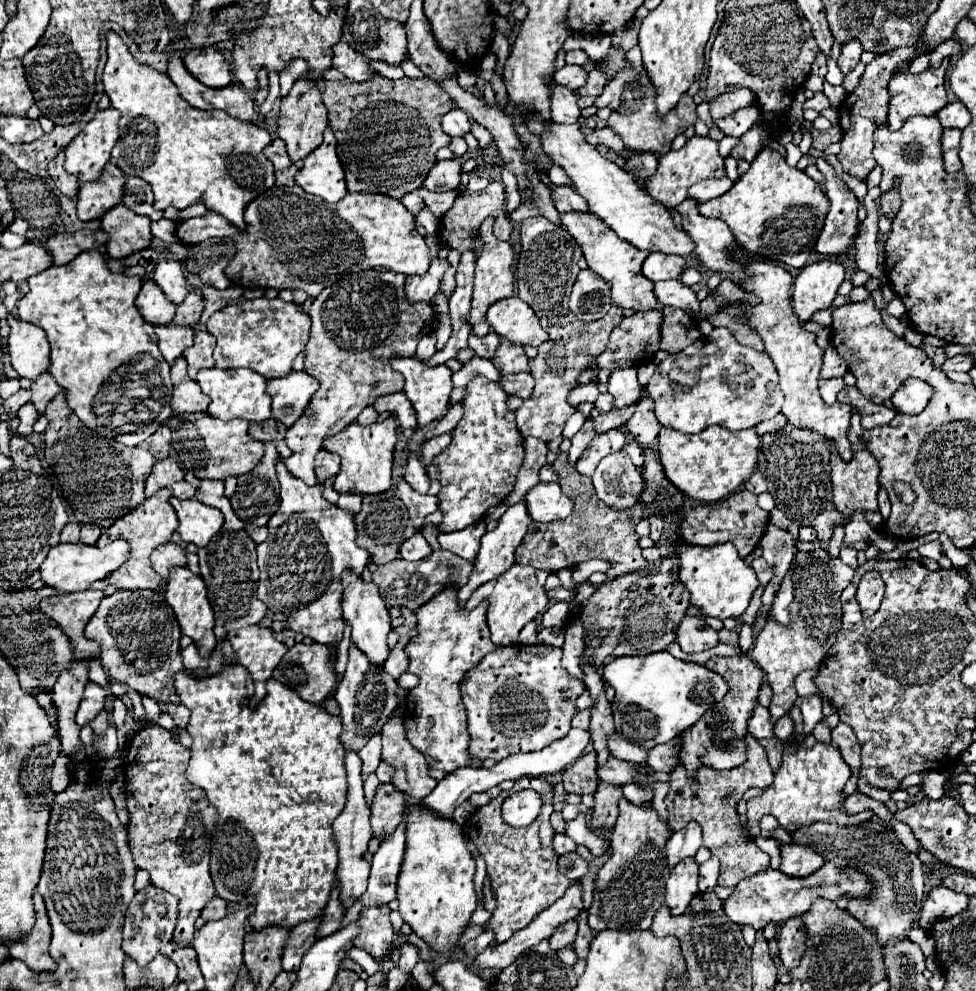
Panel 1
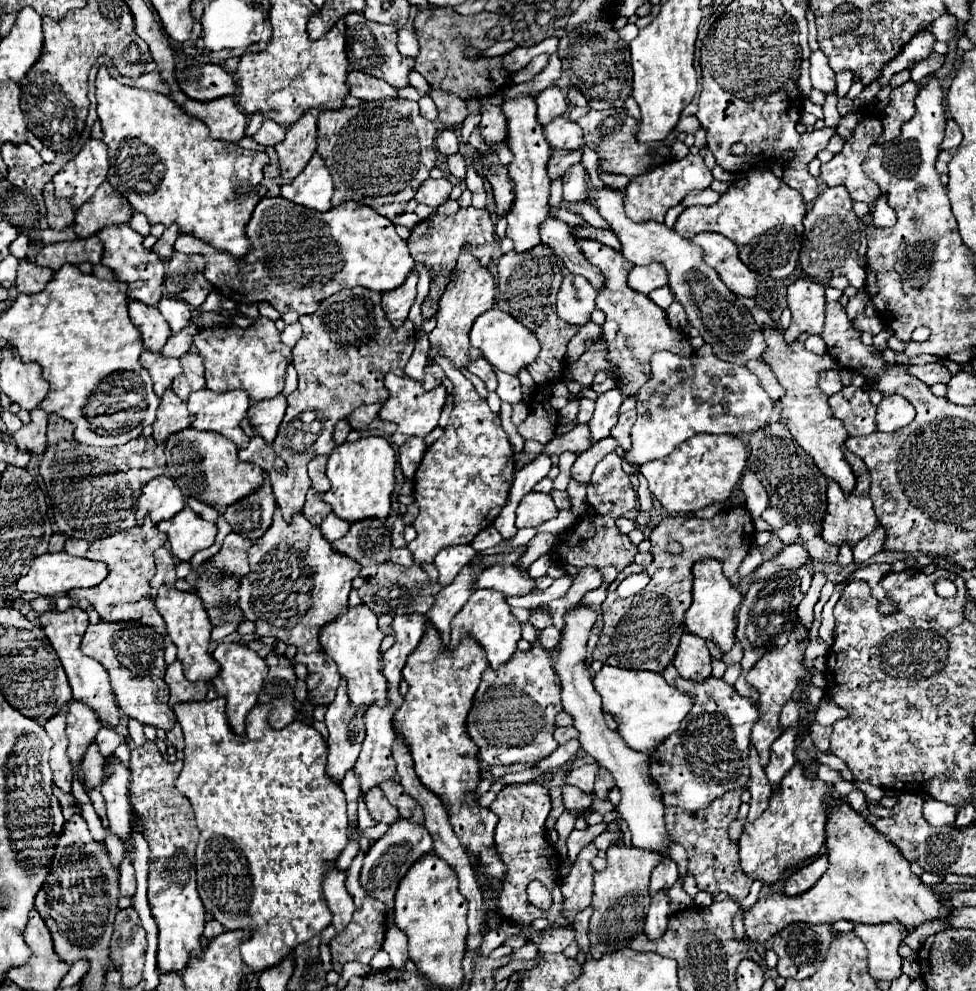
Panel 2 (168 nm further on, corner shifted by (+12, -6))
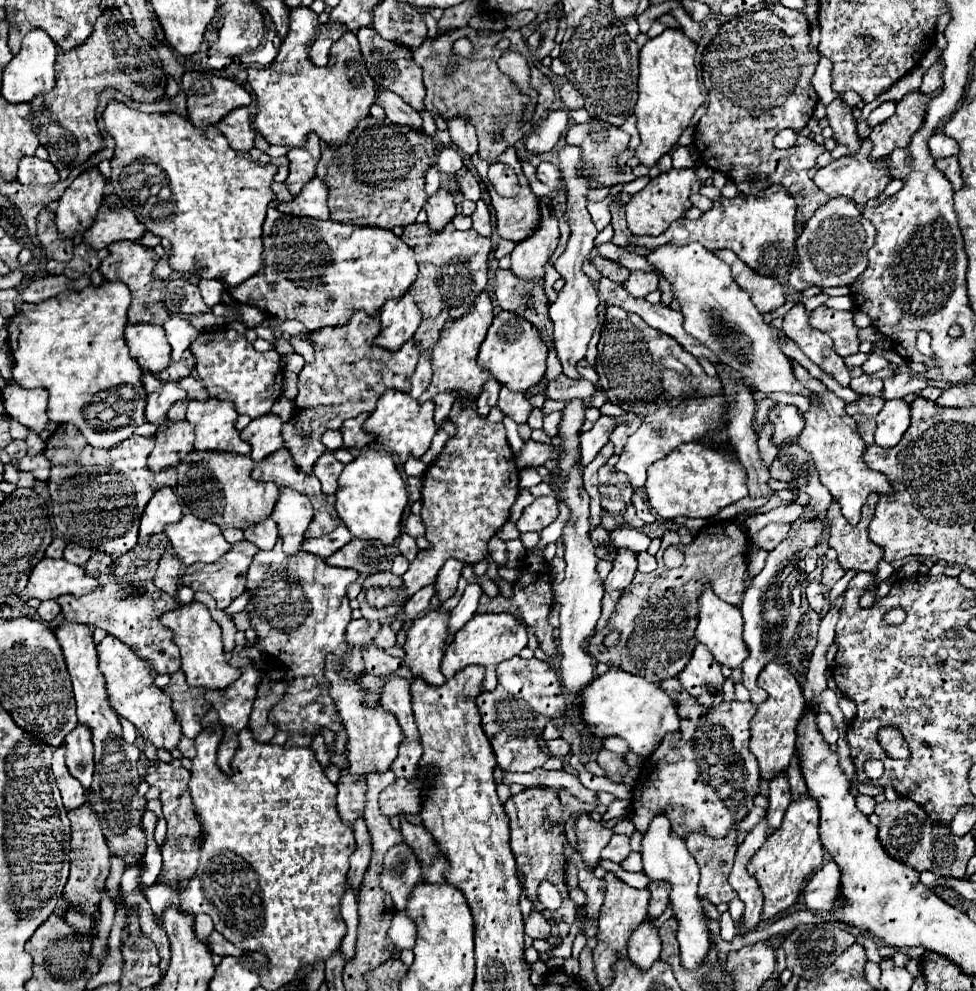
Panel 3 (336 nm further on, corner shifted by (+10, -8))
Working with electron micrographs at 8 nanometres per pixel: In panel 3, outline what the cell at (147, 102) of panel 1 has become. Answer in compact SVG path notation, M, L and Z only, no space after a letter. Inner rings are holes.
M110 102L106 106L106 110L104 110L104 126L106 126L106 132L116 140L116 156L112 158L112 178L110 178L112 192L120 198L120 202L124 206L128 206L136 214L136 218L140 218L140 222L146 226L148 232L152 232L156 236L162 236L162 238L168 238L172 242L172 256L170 256L172 270L180 272L180 276L200 276L200 278L206 278L206 280L220 280L220 282L224 282L230 288L238 286L240 282L244 282L246 278L250 278L258 270L262 270L262 266L264 266L264 260L262 260L262 250L264 250L264 244L262 244L262 224L264 224L264 218L266 218L268 204L272 200L276 200L276 194L270 188L272 178L274 178L274 174L278 170L274 164L252 162L242 152L236 152L236 150L230 148L230 144L224 138L224 134L220 132L220 128L208 126L202 132L188 118L178 116L178 114L142 114L138 110L128 108L126 104Z

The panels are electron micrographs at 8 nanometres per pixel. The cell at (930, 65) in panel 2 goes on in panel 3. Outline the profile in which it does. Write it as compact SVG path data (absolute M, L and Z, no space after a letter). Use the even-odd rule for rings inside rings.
M940 62L940 64L934 64L934 66L926 72L926 76L924 76L924 80L922 80L922 86L920 86L920 92L922 92L922 94L932 94L932 92L940 90L940 74L942 74L942 70L944 70L944 64Z

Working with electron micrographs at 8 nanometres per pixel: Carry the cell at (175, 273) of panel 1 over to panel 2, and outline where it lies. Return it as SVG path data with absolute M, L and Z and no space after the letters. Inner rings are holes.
M162 296L160 302L158 302L158 310L162 312L162 316L166 318L166 322L170 324L172 332L178 332L182 330L188 320L192 318L190 314L190 308L186 304L182 304L182 300L174 300L170 296Z

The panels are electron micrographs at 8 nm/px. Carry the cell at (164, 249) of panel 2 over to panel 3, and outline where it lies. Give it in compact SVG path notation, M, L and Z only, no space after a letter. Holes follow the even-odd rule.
M162 256L160 262L156 264L154 278L158 278L158 280L166 280L166 278L170 278L170 276L172 276L172 268L170 268L170 264L168 264L168 258Z

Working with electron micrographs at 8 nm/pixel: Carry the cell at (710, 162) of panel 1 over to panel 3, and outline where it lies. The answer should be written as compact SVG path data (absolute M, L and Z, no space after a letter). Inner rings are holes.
M670 170L652 178L648 186L642 188L638 194L634 194L632 200L626 204L626 220L628 220L630 232L634 236L644 236L644 234L660 236L664 230L668 230L668 226L674 220L684 218L684 212L692 208L690 194L700 192L700 188L702 188L702 182L698 180L694 170Z

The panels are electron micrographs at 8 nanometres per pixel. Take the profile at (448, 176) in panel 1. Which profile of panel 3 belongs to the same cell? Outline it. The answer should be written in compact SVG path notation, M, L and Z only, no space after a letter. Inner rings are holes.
M440 188L426 200L424 210L428 212L430 230L442 230L456 214L456 198L454 194L448 194L446 188Z

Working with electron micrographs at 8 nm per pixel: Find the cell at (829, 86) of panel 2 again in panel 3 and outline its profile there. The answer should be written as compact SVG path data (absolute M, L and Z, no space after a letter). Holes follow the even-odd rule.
M836 98L828 108L826 108L826 118L830 122L830 128L834 130L834 138L838 144L848 148L848 154L856 154L860 150L860 140L856 134L856 122L852 116L852 108L846 106L840 98Z

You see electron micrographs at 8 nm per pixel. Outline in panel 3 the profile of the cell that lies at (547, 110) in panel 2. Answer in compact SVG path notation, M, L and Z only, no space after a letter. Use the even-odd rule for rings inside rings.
M564 110L548 112L548 116L526 138L526 142L524 142L526 150L532 154L550 152L558 144L566 126L568 126L568 114Z

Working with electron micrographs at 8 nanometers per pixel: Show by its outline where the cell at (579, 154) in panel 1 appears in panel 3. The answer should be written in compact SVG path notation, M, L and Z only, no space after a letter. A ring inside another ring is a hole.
M700 242L686 246L666 244L652 250L646 260L672 284L674 298L680 302L680 310L684 314L686 332L710 348L724 364L742 372L744 378L756 386L756 392L792 392L808 398L812 396L812 392L794 378L792 360L782 352L780 330L764 322L748 292L734 282L730 268L716 258L714 252L700 246Z

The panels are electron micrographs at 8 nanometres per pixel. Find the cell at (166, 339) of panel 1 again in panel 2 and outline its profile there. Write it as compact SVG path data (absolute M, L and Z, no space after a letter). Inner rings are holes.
M144 350L140 360L150 370L152 380L154 380L154 392L158 396L162 396L164 390L172 384L172 380L178 374L182 374L180 358L164 358L160 352L146 352Z

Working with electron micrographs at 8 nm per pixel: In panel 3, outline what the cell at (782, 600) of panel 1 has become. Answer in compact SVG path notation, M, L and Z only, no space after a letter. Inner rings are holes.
M800 516L796 522L792 522L792 530L788 532L788 536L768 554L766 568L752 580L752 584L744 592L740 604L744 614L744 642L752 656L748 656L746 662L742 664L742 674L744 674L742 684L750 690L754 704L762 704L768 698L768 694L764 694L764 690L756 684L756 676L766 664L764 660L774 660L774 656L782 660L786 652L792 648L794 638L800 630L802 590L808 580L804 572L804 556L808 554L810 548L818 544L818 538L826 528L828 524L822 516L810 520Z

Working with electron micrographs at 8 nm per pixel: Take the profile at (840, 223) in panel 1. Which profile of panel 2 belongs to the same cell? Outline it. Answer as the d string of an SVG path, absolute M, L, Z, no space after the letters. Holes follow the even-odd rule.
M842 186L824 188L820 196L812 202L804 218L804 242L800 250L802 270L806 272L806 276L820 282L828 282L834 276L846 276L850 284L854 284L858 290L864 290L866 272L858 264L858 244L860 244L858 218L852 212L852 198L848 190ZM848 270L860 270L860 272L848 272Z

